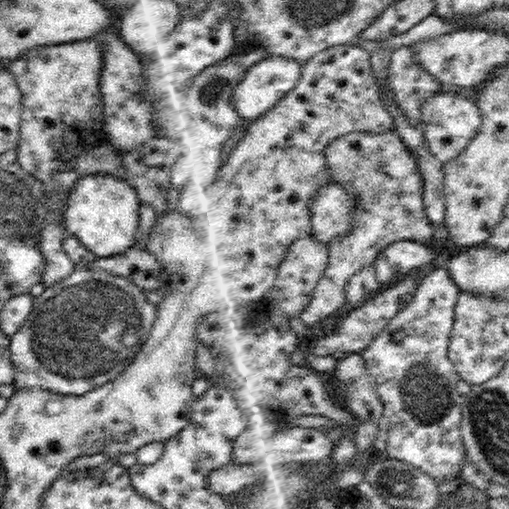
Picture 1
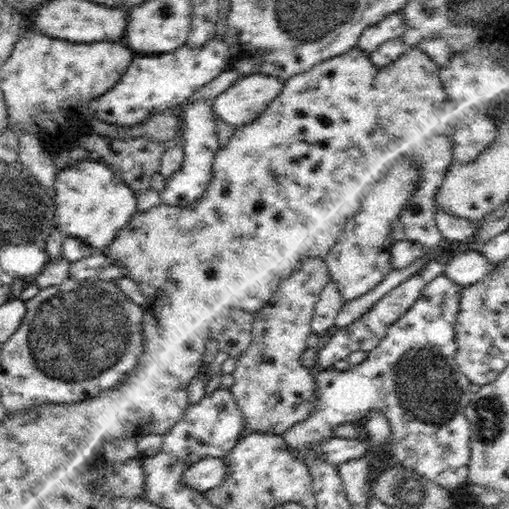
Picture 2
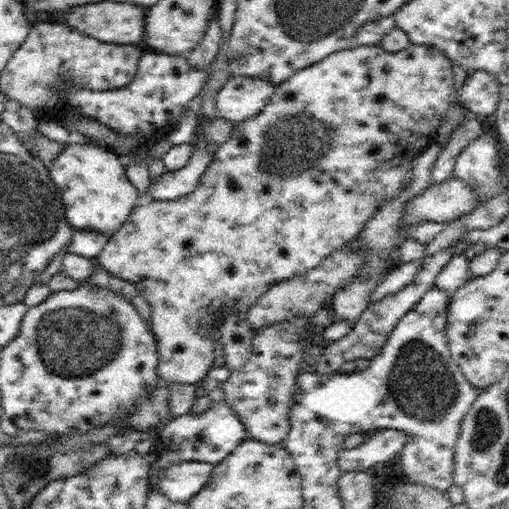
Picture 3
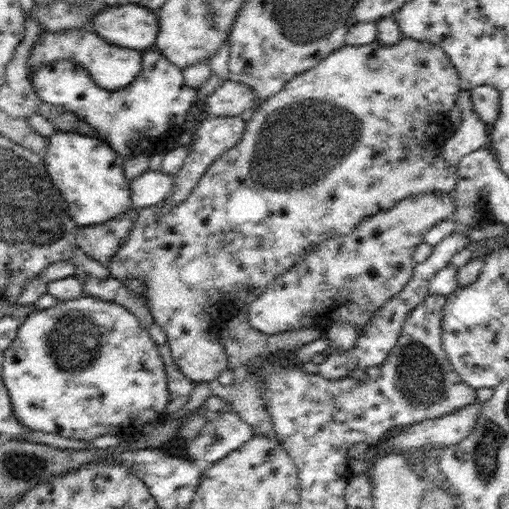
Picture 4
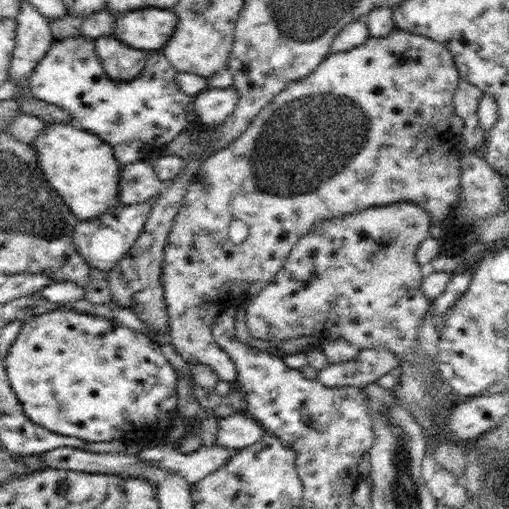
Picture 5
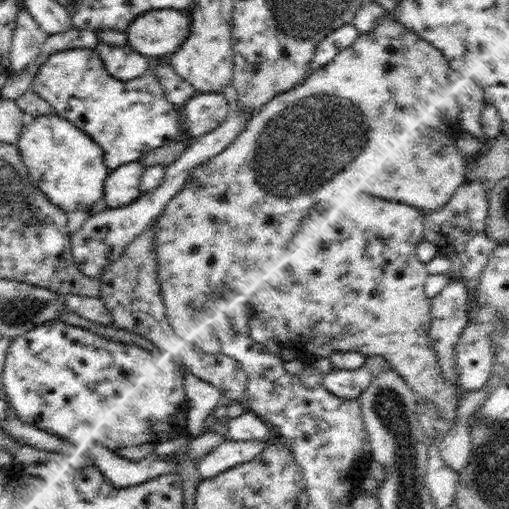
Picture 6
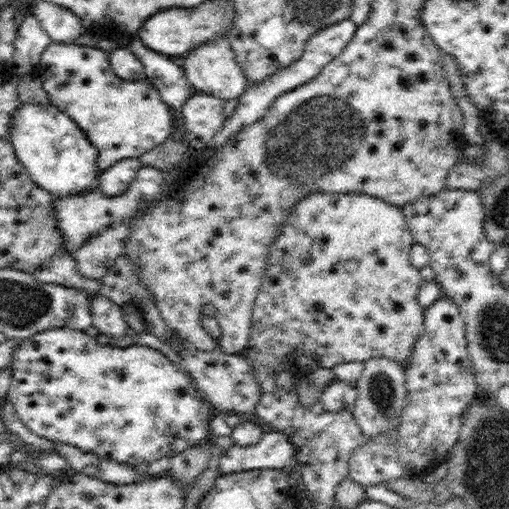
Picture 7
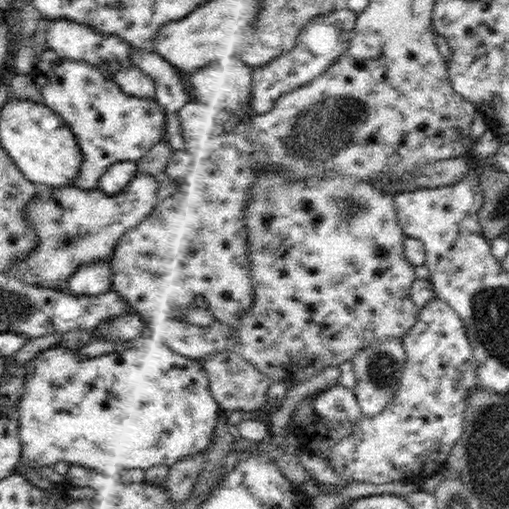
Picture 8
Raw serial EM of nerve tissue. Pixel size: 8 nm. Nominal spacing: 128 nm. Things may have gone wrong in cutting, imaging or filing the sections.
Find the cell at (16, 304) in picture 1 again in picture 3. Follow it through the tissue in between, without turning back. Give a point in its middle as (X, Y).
(6, 323)

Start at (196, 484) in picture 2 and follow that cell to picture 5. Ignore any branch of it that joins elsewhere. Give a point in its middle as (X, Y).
(174, 492)

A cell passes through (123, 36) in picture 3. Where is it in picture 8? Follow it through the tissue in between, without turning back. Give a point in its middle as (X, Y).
(213, 33)

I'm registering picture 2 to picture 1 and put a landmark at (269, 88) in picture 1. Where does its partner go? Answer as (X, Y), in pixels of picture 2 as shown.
(266, 95)

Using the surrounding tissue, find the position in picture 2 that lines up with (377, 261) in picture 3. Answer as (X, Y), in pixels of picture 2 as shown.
(381, 258)

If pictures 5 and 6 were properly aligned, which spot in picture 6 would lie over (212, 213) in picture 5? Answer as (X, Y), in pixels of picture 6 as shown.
(209, 216)

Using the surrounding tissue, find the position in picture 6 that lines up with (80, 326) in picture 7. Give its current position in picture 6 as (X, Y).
(77, 329)

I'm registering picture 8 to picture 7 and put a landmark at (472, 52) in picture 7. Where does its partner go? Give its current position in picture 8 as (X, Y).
(473, 47)

